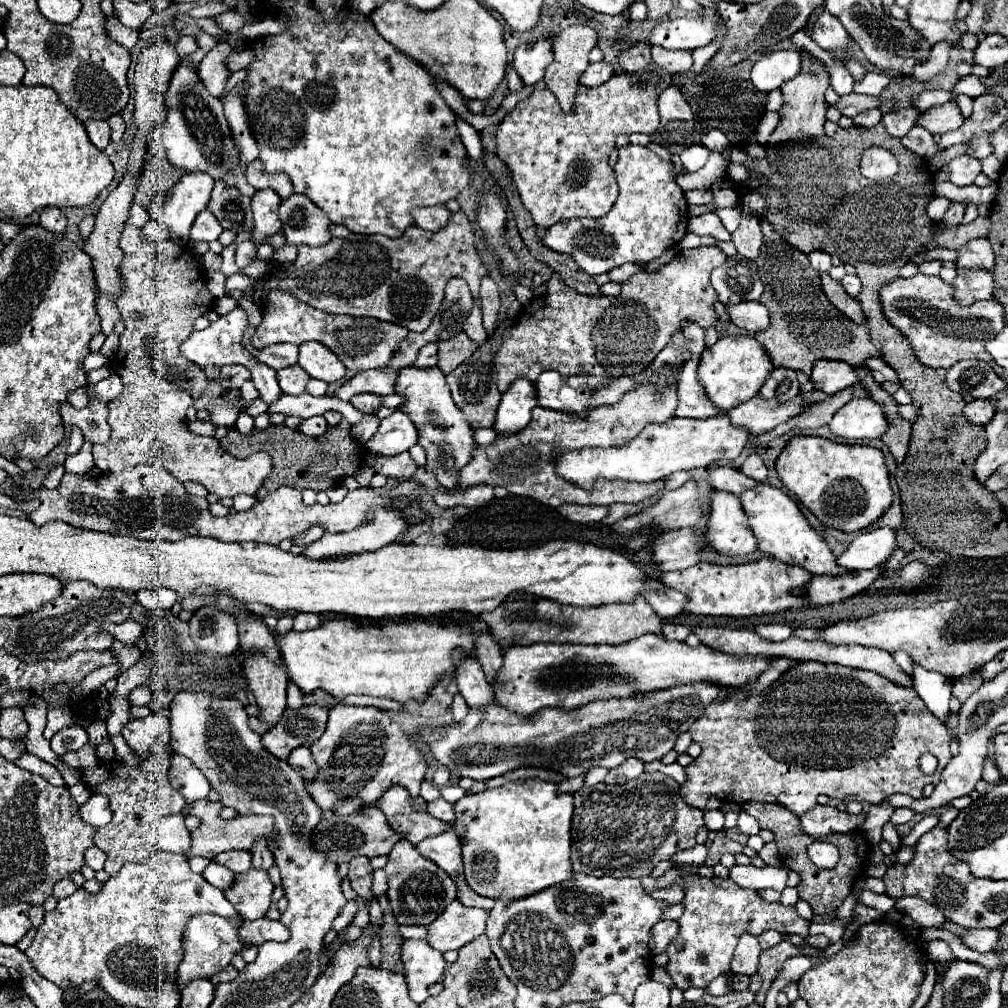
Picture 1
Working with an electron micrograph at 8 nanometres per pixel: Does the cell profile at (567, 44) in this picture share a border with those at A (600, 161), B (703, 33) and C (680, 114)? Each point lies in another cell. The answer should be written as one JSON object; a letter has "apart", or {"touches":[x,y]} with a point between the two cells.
{"A":{"touches":[559,103]},"B":"apart","C":"apart"}

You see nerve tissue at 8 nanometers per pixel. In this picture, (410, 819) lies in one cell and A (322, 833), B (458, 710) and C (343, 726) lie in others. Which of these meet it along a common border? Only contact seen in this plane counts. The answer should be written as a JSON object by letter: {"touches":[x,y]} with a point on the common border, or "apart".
{"A":{"touches":[389,823]},"B":"apart","C":{"touches":[392,786]}}

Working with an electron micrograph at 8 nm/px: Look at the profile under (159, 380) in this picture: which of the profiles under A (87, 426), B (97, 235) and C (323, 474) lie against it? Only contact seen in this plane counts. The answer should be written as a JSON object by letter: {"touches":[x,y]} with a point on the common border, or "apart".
{"A":{"touches":[109,426]},"B":{"touches":[120,262]},"C":{"touches":[248,456]}}

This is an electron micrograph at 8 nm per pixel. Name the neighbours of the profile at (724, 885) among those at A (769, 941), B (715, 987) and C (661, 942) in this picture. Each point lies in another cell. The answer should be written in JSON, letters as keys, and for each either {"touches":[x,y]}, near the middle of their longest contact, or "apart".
{"A":{"touches":[773,930]},"B":{"touches":[716,977]},"C":{"touches":[673,938]}}

